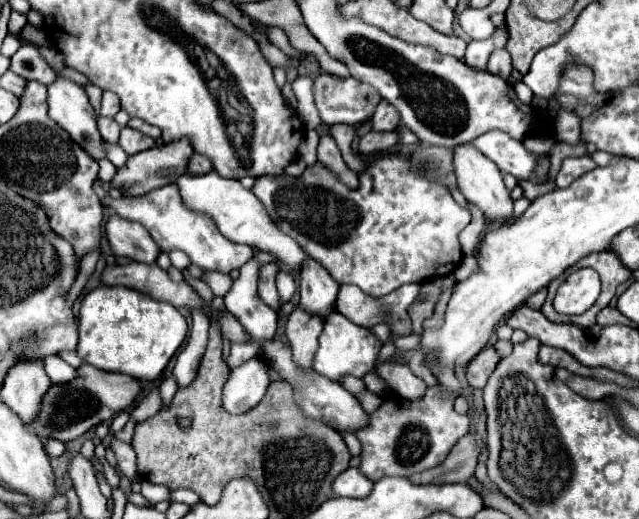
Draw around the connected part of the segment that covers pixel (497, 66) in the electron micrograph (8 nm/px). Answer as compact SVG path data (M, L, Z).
M496 49L496 51L490 55L490 61L488 61L488 71L506 79L506 77L512 73L510 53L508 53L506 49Z

